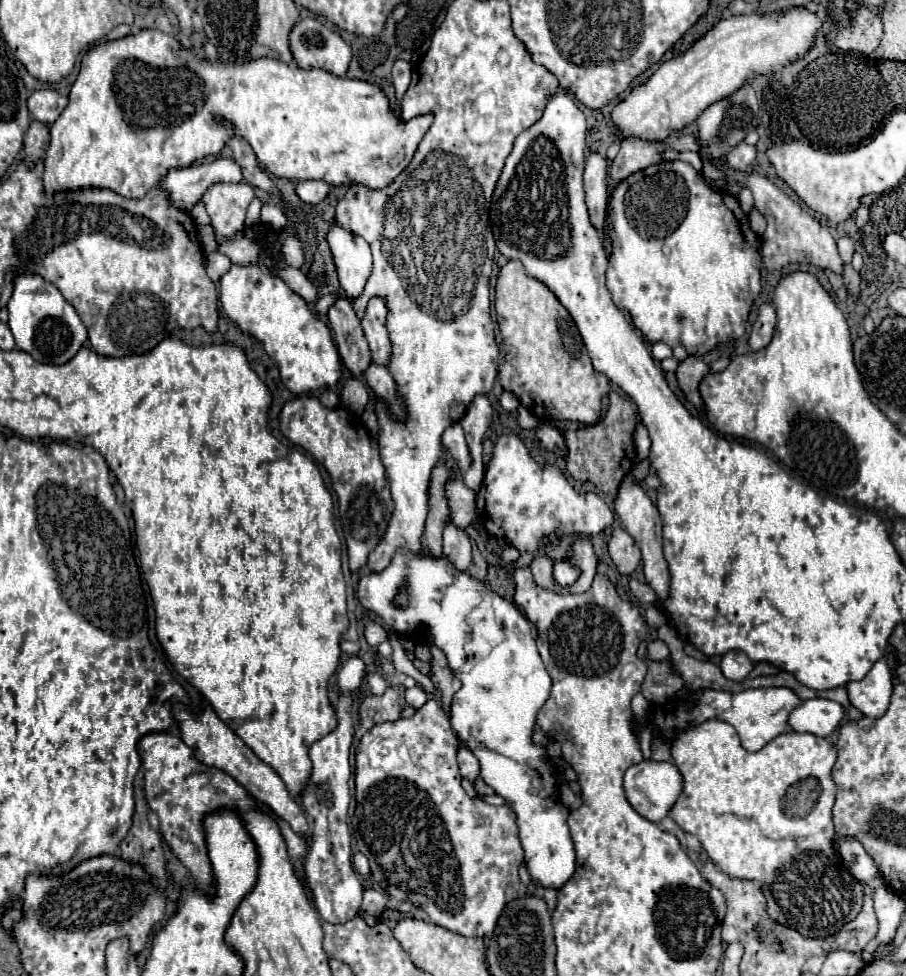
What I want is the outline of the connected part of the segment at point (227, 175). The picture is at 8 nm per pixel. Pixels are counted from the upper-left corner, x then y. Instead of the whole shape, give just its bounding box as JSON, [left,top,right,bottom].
[160,158,242,212]

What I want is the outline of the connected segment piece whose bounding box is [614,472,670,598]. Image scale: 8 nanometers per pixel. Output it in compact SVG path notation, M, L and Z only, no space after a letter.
M626 474L626 478L622 480L618 492L616 492L616 500L614 500L614 510L620 516L626 532L636 540L636 544L642 550L642 562L644 562L644 574L646 574L646 582L654 588L654 592L658 594L658 598L666 598L668 596L668 584L670 584L670 574L668 574L668 566L662 554L662 524L660 524L660 516L656 506L652 504L652 500L646 496L646 492L640 488L640 484L636 482L634 474Z

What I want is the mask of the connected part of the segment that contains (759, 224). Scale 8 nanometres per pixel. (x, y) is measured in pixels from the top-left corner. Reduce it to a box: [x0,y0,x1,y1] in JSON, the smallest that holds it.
[748,210,766,236]

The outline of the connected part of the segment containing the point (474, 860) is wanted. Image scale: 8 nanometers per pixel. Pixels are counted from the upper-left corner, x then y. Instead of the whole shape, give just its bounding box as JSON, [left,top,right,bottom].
[352,698,524,936]

